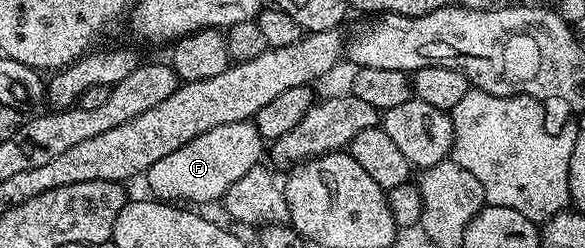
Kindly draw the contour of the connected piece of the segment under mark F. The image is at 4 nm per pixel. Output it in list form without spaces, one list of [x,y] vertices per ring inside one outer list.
[[[250,120],[230,122],[227,125],[216,126],[215,129],[208,130],[198,137],[193,137],[186,145],[180,146],[172,154],[167,154],[152,165],[144,173],[144,181],[150,187],[149,195],[159,202],[185,202],[190,206],[202,206],[198,204],[210,204],[221,201],[222,195],[232,186],[232,182],[237,182],[243,174],[248,174],[248,170],[259,167],[261,156],[264,156],[264,141],[261,134],[256,130],[256,126]]]

